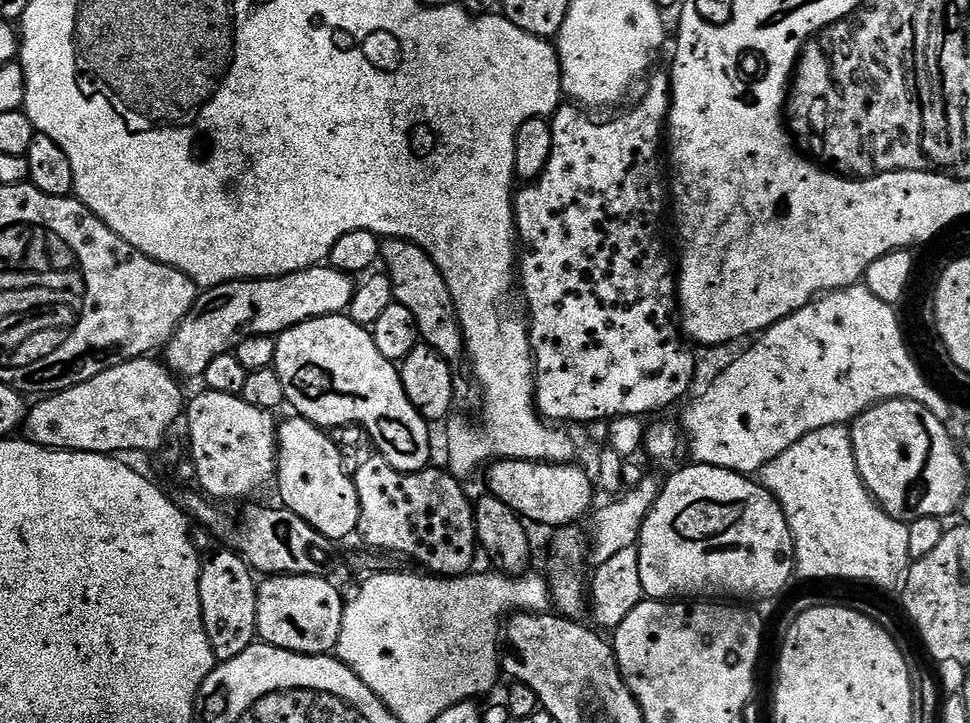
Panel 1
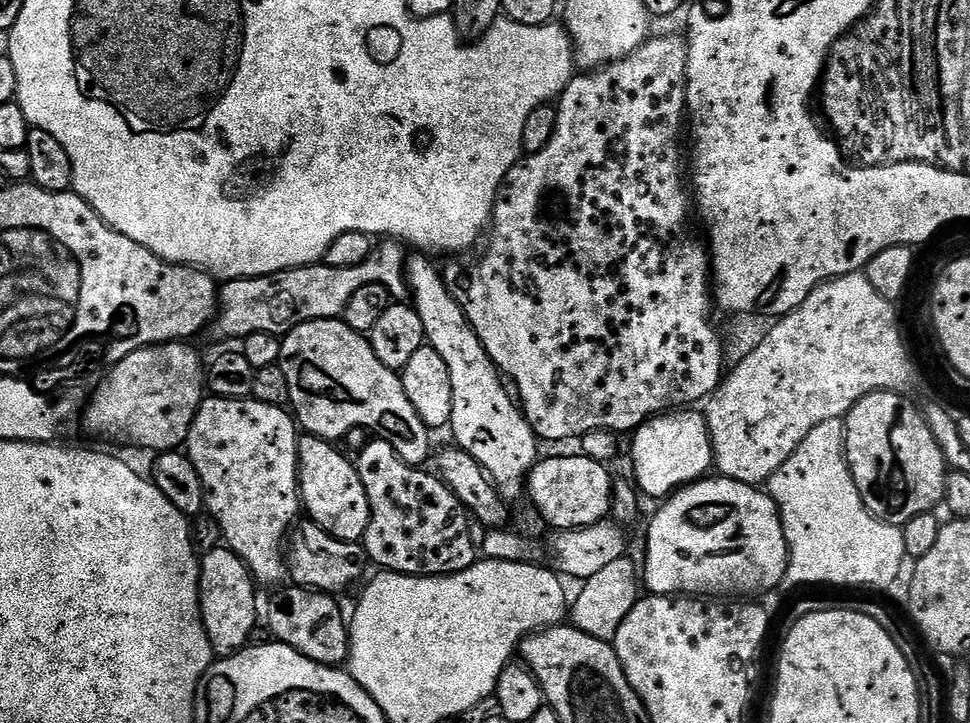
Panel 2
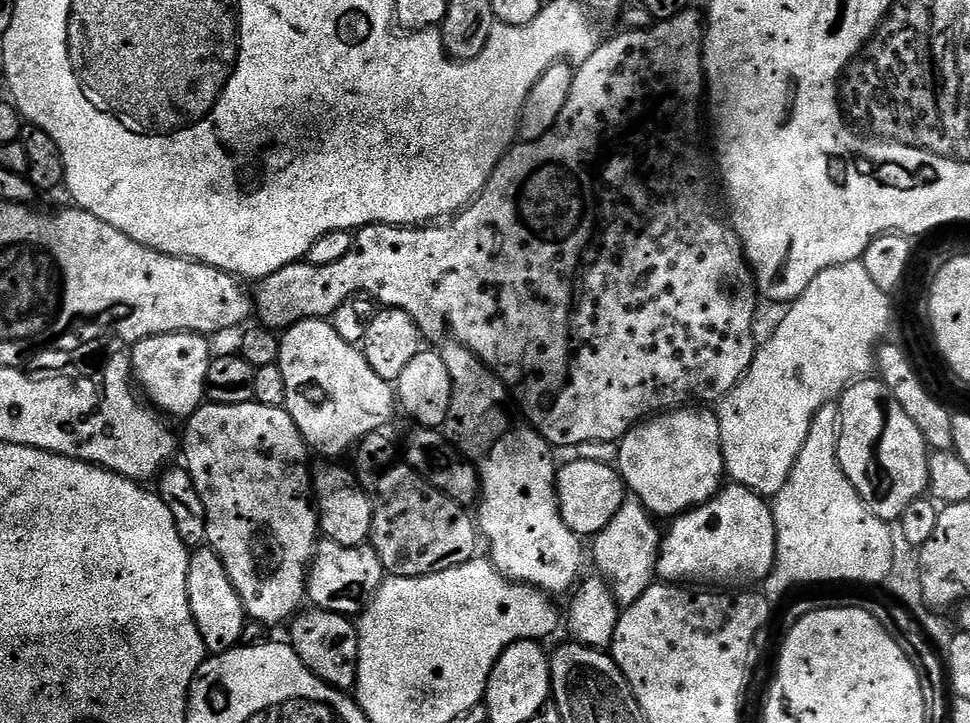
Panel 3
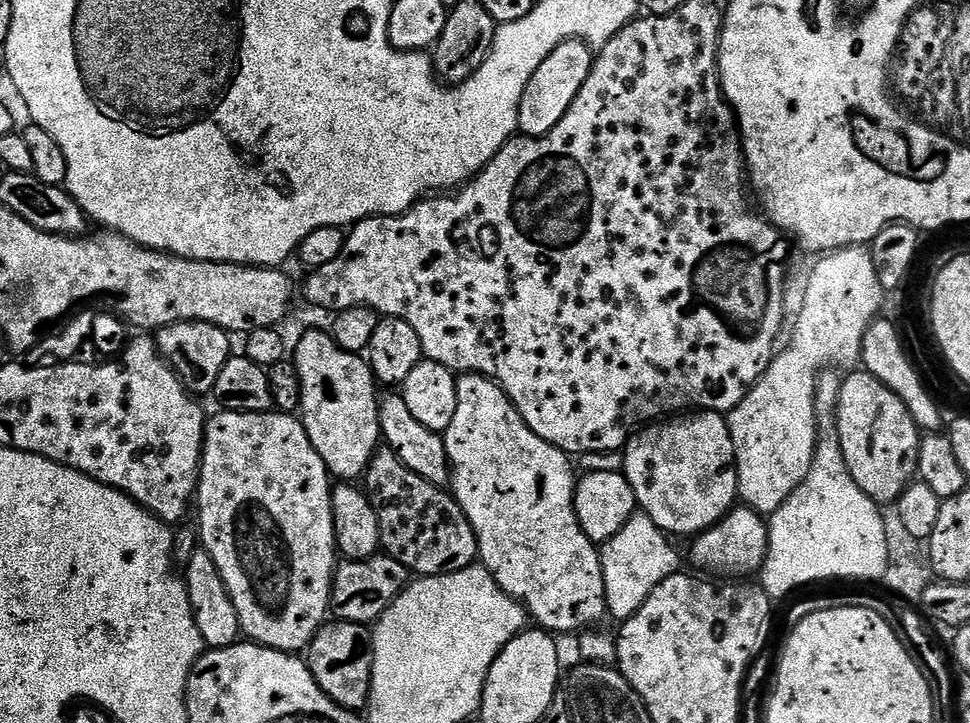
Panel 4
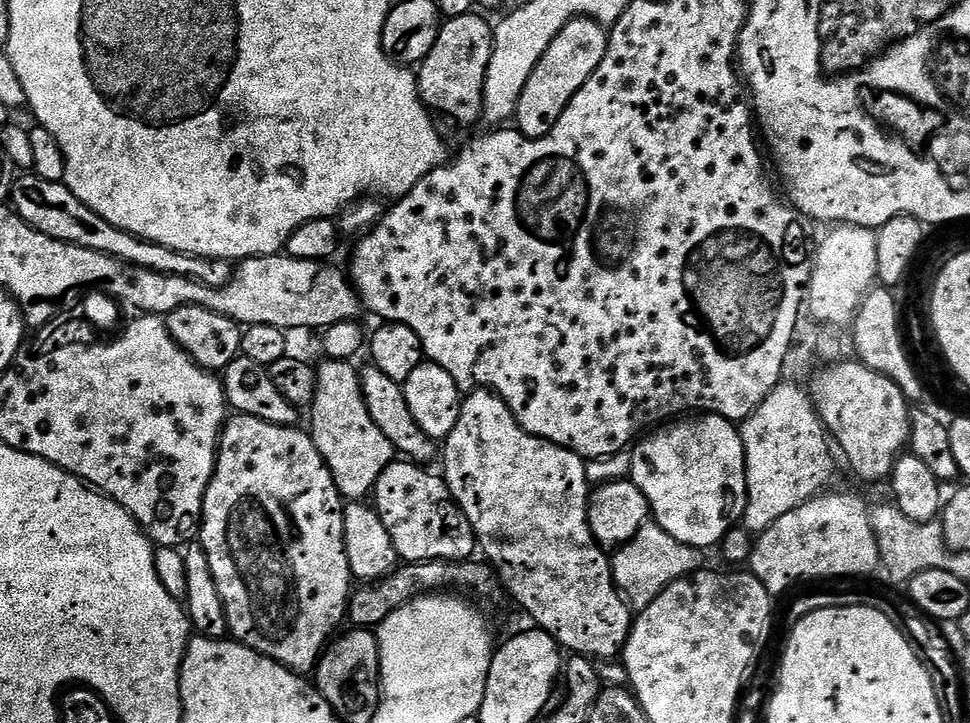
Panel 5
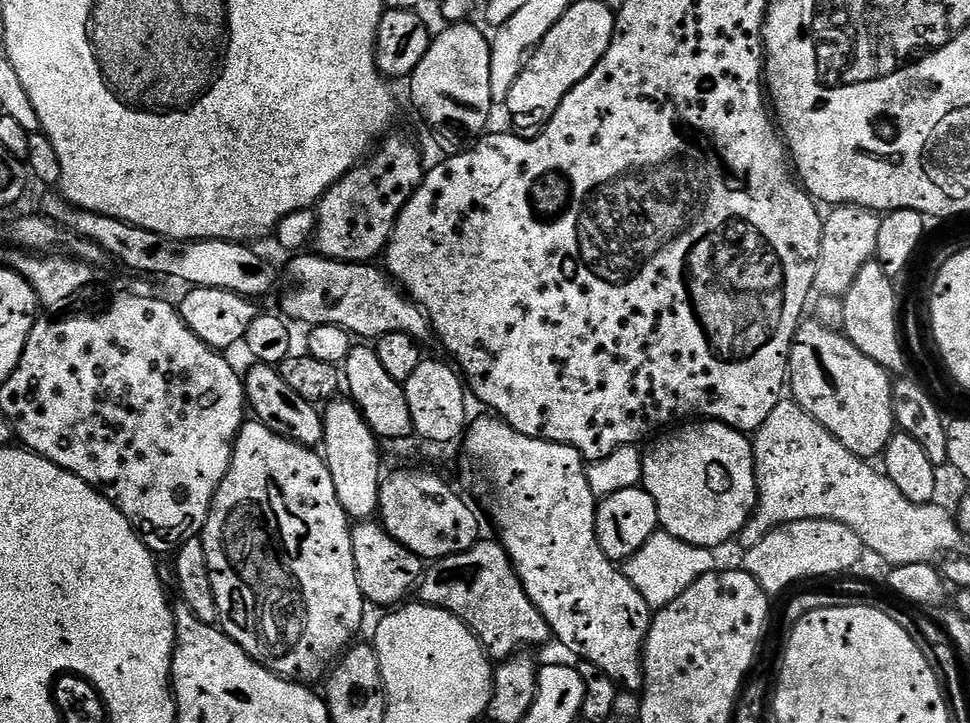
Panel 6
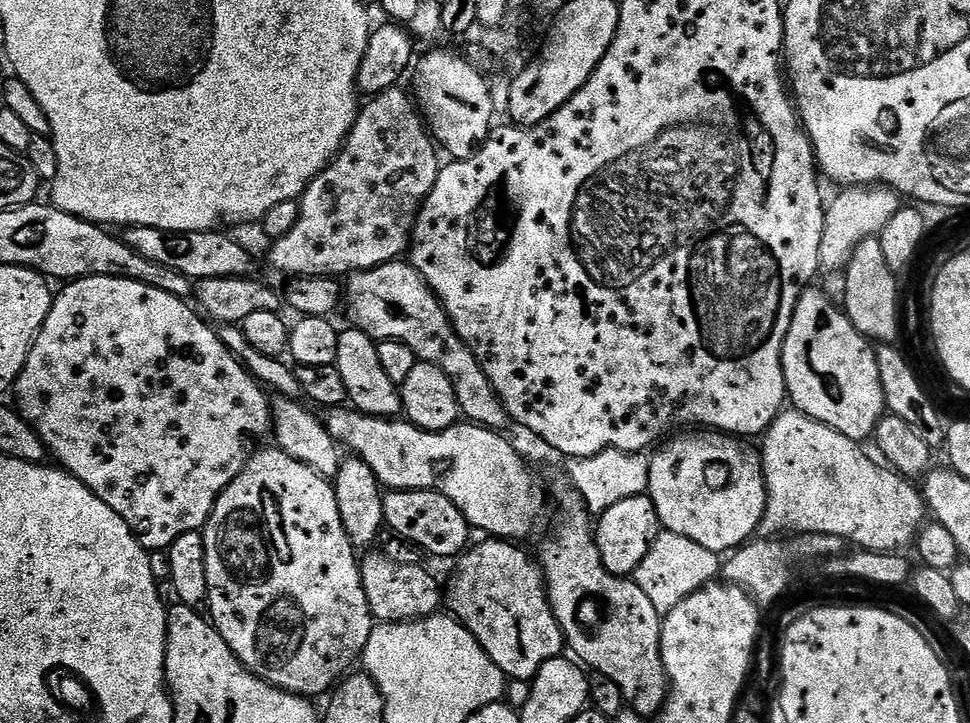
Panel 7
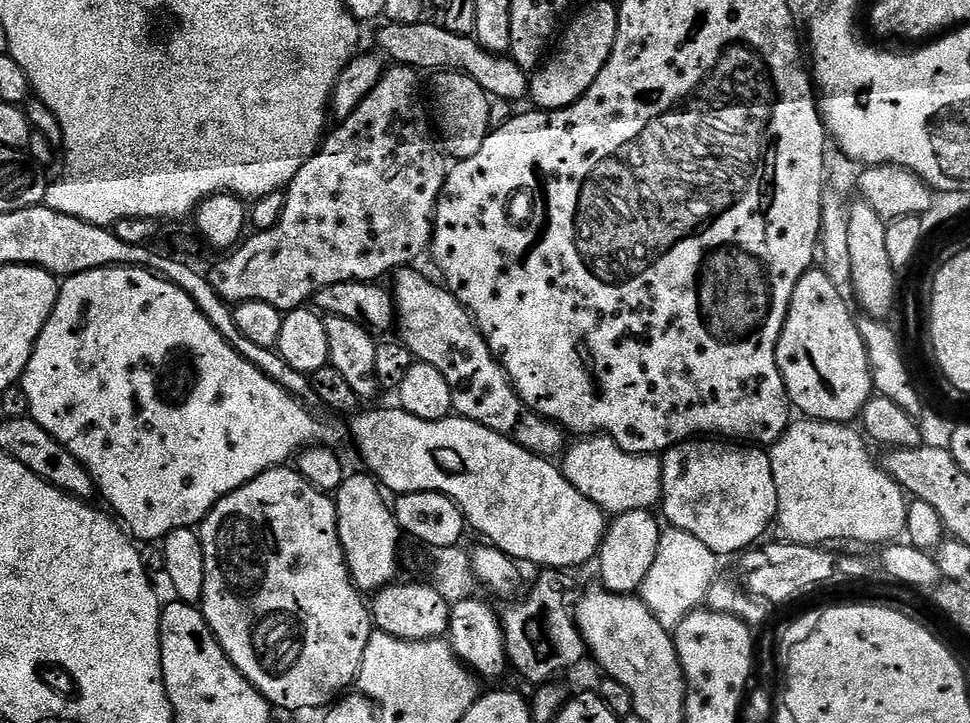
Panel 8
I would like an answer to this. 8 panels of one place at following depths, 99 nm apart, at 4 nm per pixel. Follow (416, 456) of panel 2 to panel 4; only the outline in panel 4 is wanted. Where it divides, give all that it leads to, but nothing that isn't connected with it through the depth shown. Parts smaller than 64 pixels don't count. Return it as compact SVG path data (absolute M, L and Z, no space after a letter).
M327 331L308 332L296 344L294 363L302 386L299 415L304 422L304 429L329 473L340 482L356 482L368 470L372 455L381 443L380 419L378 410L380 400L376 396L378 381L372 375L372 369L363 355L347 352L339 348Z

